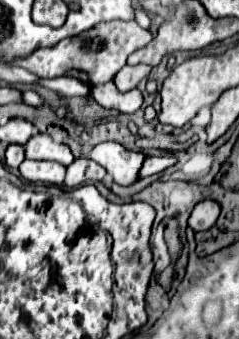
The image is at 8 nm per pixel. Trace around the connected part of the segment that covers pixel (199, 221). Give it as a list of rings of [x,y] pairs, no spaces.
[[[211,199],[201,201],[201,203],[197,203],[197,207],[193,209],[193,213],[189,217],[189,227],[193,231],[207,231],[215,225],[217,217],[219,217],[219,203],[211,201]]]

